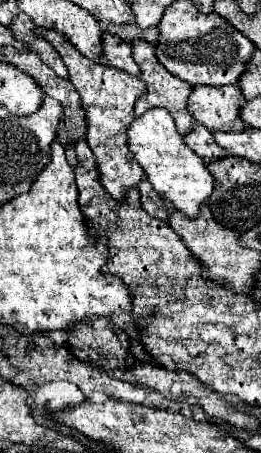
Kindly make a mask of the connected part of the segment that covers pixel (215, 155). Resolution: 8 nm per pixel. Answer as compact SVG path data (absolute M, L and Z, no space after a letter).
M194 123L192 131L188 135L184 135L184 143L206 163L214 161L214 159L222 159L226 153L222 151L222 147L218 147L214 143L212 131L208 131L206 127L202 127L200 123Z

